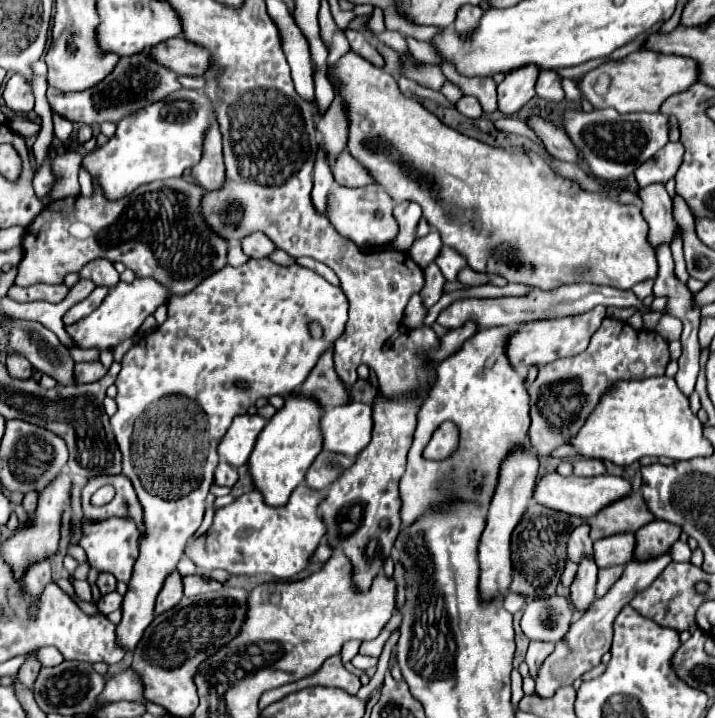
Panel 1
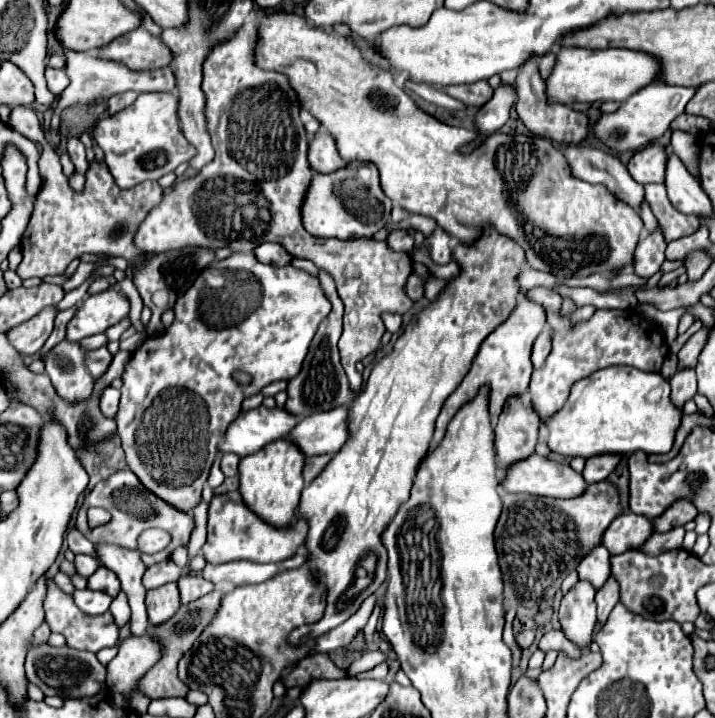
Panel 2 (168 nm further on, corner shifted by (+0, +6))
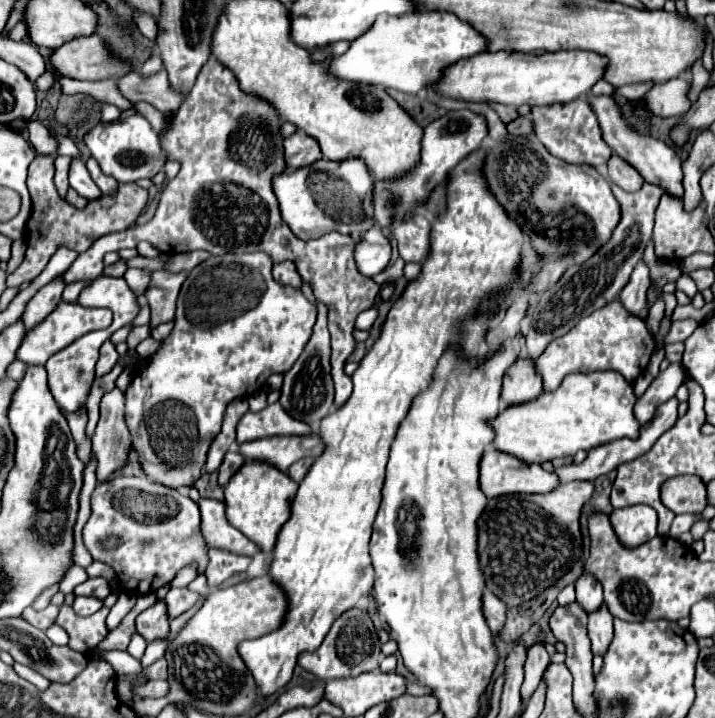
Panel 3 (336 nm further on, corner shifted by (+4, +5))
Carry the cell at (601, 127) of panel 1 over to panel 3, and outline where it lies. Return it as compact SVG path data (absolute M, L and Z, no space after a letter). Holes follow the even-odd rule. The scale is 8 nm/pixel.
M673 78L671 82L655 84L645 96L645 106L657 118L673 118L683 116L691 108L689 100L691 80L689 78Z

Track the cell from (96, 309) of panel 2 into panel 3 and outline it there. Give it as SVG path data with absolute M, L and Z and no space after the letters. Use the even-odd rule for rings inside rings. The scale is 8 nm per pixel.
M59 302L59 306L49 314L47 322L41 322L31 330L31 334L25 334L23 344L19 348L17 358L23 360L25 364L45 364L51 354L67 348L75 338L81 338L83 334L91 330L101 330L111 324L111 310L107 308L85 308L81 304L71 304L71 302Z

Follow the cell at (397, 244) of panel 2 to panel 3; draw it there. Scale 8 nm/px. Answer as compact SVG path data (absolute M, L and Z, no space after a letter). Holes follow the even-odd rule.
M379 228L367 230L361 236L359 246L355 248L355 262L359 266L359 272L375 276L385 270L389 260L391 260L391 244L387 236Z

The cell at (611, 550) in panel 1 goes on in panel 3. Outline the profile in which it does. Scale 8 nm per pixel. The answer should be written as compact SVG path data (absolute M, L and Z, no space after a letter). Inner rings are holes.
M629 506L613 510L611 526L623 546L641 546L657 536L657 514L651 506Z

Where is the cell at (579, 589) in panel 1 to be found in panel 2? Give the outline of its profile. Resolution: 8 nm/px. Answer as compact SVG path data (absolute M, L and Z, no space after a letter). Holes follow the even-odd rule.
M579 581L561 601L557 611L565 637L581 651L589 653L595 615L595 589L587 581Z

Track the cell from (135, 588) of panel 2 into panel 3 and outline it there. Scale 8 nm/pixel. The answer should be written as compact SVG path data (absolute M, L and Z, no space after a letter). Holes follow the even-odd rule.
M133 634L131 636L131 642L129 642L129 648L127 648L127 652L133 656L133 658L141 658L143 656L143 650L145 650L145 646L147 646L147 642L145 642L145 638L141 636L141 634Z

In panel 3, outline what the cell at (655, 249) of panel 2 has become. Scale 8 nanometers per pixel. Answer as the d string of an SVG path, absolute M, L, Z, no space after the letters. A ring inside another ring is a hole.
M641 260L633 274L631 274L631 282L627 282L627 286L621 290L621 296L619 300L623 302L623 306L639 316L639 318L645 318L647 316L647 302L645 302L645 294L647 294L647 288L651 286L651 278L649 278L649 266L645 264L645 260Z

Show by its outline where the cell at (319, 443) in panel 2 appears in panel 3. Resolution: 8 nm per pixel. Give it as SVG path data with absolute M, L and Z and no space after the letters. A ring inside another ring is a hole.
M317 430L305 436L263 438L263 442L247 442L247 446L239 446L239 452L243 452L247 460L263 460L283 472L301 458L319 458L323 450L325 442Z

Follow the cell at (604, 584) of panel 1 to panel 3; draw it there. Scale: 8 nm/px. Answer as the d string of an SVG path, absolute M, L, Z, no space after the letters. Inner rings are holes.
M605 602L589 614L587 630L589 630L593 652L595 654L605 654L607 646L611 644L611 636L613 636L613 616L609 614Z

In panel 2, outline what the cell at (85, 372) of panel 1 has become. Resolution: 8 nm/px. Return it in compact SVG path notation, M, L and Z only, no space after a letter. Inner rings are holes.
M107 347L87 353L87 369L93 375L93 379L99 379L107 371L111 359L113 359L113 355L107 351Z

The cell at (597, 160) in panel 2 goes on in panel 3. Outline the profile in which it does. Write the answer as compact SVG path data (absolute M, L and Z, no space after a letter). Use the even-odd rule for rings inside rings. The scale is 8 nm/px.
M611 184L611 190L623 206L623 220L615 228L611 242L607 242L603 250L599 250L599 254L589 258L589 262L583 262L583 266L569 266L561 280L541 296L539 306L535 308L533 318L529 322L529 332L525 336L529 360L539 358L539 354L547 348L551 340L567 334L581 318L615 300L623 286L629 282L635 264L643 258L643 250L653 234L655 206L659 204L663 190L651 184L643 184L643 188L633 194L621 190L617 184Z

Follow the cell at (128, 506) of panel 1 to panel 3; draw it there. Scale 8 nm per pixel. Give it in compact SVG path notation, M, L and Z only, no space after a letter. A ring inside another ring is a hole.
M115 476L97 484L91 494L91 518L83 528L83 544L95 560L109 564L117 572L121 584L127 588L123 592L139 596L143 592L155 592L159 586L171 582L177 570L191 562L199 564L199 572L205 570L207 548L203 546L199 518L197 504L179 490L159 486L145 476ZM109 534L123 540L117 550L101 548L101 540ZM141 580L149 580L149 590L137 588Z

